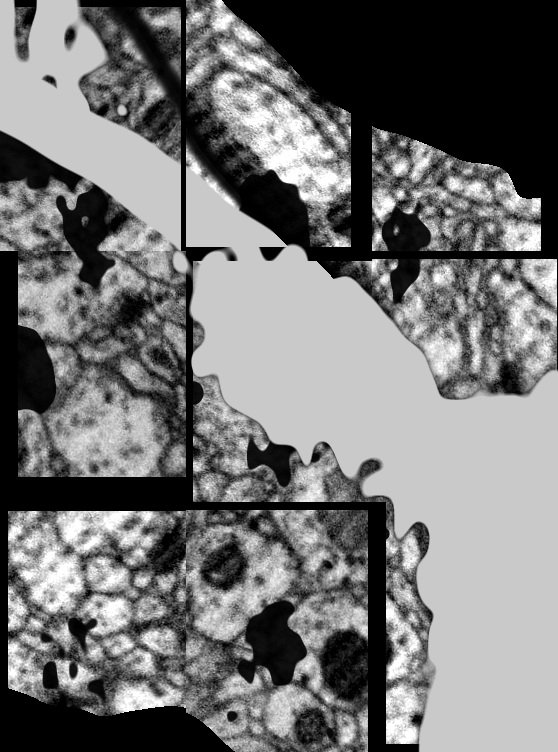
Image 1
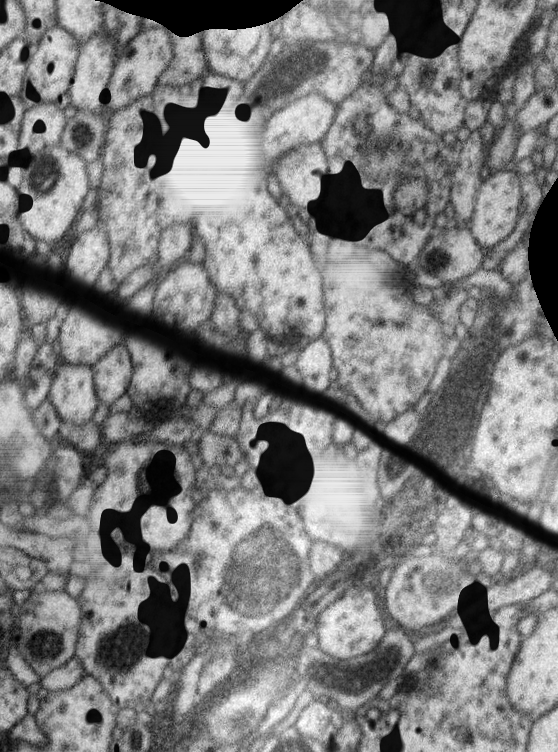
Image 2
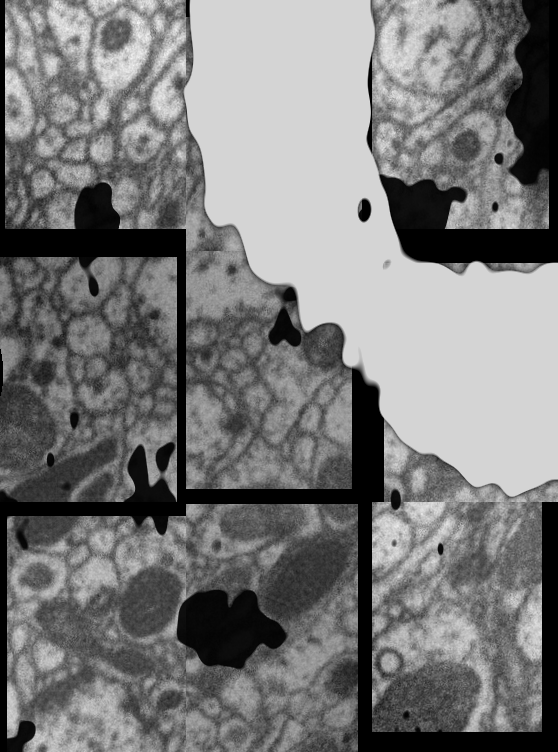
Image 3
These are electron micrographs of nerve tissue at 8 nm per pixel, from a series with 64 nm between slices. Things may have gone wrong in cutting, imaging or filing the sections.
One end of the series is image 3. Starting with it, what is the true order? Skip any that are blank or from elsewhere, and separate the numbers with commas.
3, 1, 2

